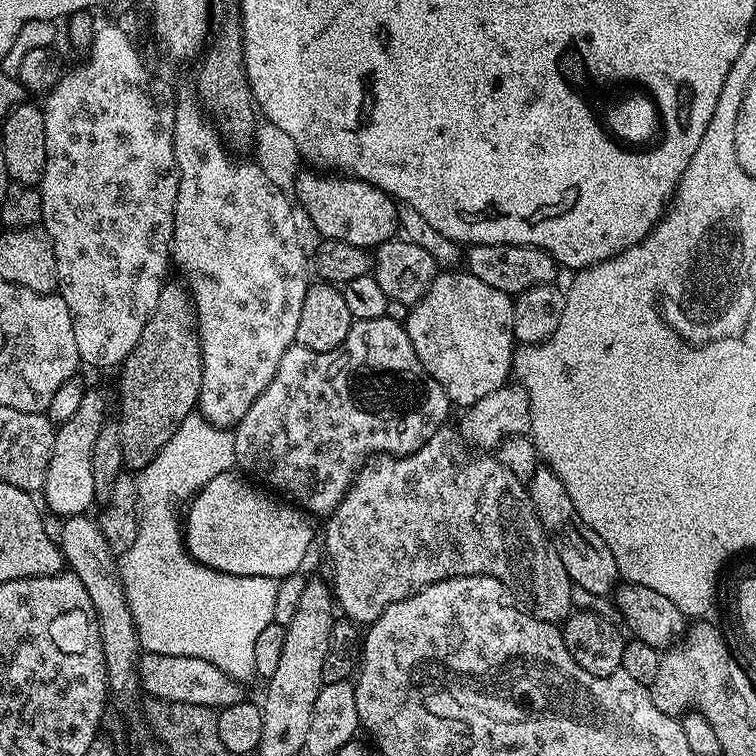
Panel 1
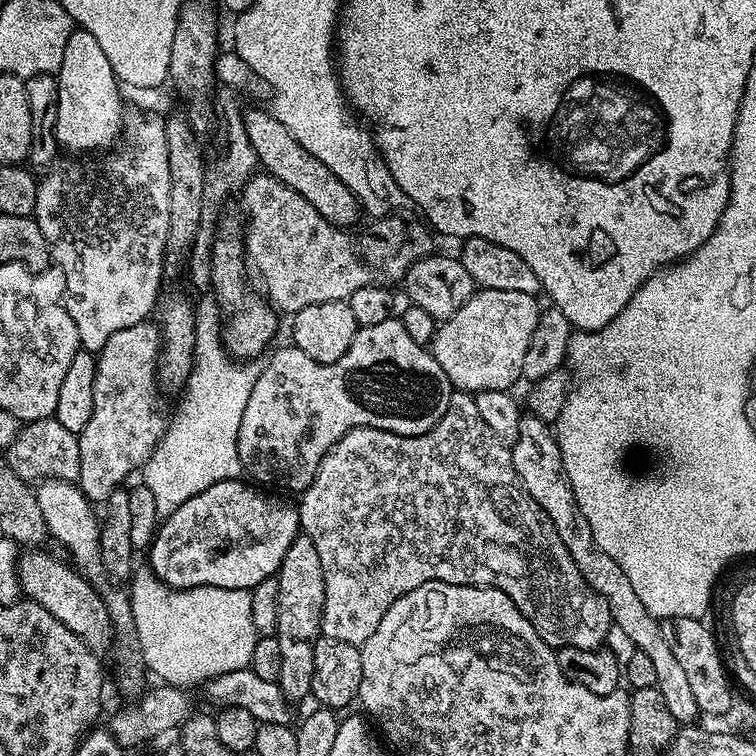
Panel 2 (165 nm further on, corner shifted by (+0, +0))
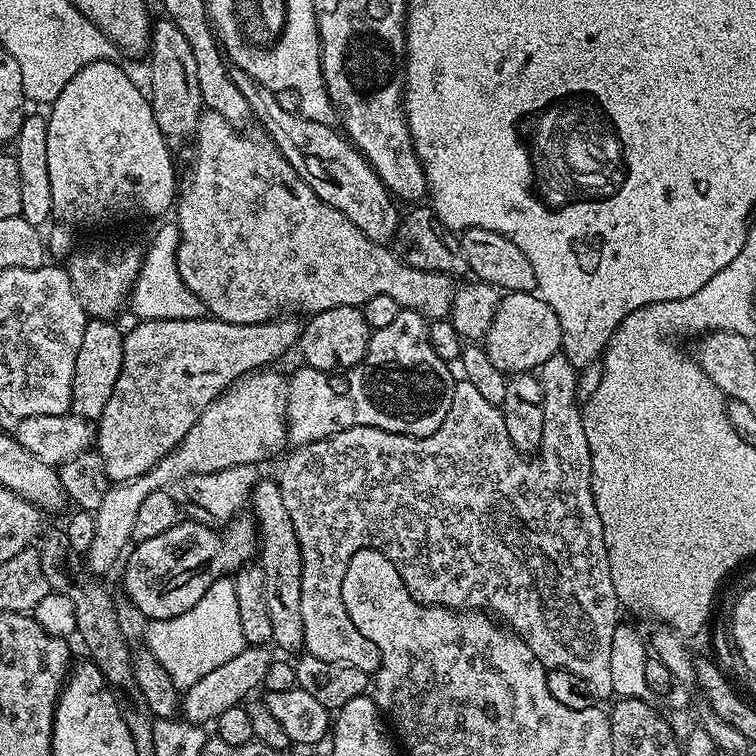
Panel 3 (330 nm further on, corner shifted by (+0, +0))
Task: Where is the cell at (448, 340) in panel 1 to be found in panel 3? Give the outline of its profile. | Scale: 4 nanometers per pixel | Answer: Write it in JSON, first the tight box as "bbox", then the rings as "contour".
{"bbox":[482,292,560,374],"contour":[[[510,292],[501,295],[500,305],[496,307],[494,322],[485,334],[482,346],[487,350],[490,362],[506,374],[532,372],[540,369],[543,363],[560,347],[560,323],[539,295],[530,292]]]}

